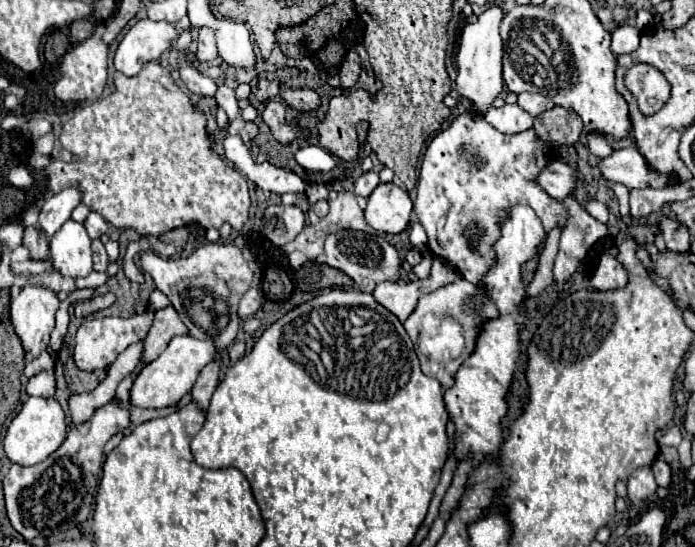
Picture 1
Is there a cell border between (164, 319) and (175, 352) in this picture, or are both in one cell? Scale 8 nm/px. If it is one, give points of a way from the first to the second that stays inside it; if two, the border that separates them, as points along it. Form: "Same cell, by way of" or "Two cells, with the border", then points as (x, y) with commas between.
Two cells, with the border (143, 365), (147, 365), (151, 362), (154, 362), (165, 351), (165, 348), (167, 348), (169, 342), (175, 336), (185, 335), (188, 333)

